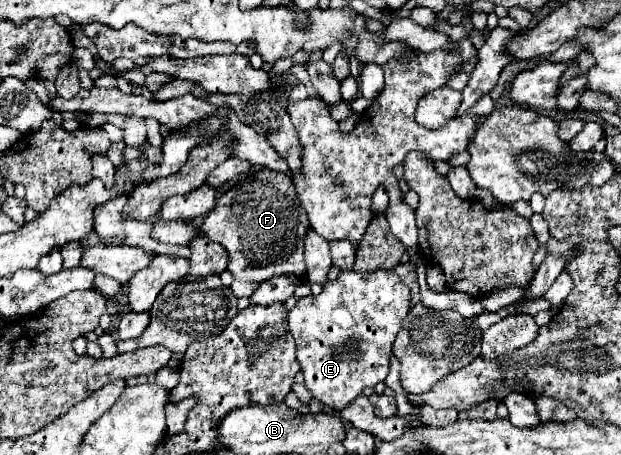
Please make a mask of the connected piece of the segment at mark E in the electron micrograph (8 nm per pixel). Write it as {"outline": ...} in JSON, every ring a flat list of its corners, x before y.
{"outline":[[344,270,334,282,324,284,322,294,298,298,296,306,288,312,288,330,296,342,296,358,300,362,302,374,306,378,306,388,312,398,322,402,326,408,340,412,356,396,360,396,364,388,382,382,390,372,392,344,408,310,410,290,394,272,388,270,376,270,368,274]]}

